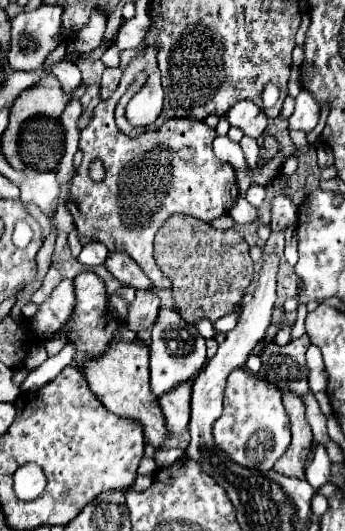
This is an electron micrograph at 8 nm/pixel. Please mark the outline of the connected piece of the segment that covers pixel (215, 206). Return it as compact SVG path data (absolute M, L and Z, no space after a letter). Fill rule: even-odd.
M146 45L146 49L132 59L132 63L124 71L116 91L108 99L102 99L96 105L90 123L80 131L80 149L82 149L84 157L82 157L82 163L78 167L76 177L72 179L66 209L70 211L70 215L74 219L78 239L80 239L82 245L88 245L92 241L100 241L108 247L110 253L114 253L114 251L128 253L136 261L136 265L144 269L144 273L154 281L154 285L158 289L170 289L172 281L158 269L158 265L152 257L152 241L154 241L156 231L174 213L186 213L186 215L192 215L200 221L206 221L206 223L210 223L216 217L226 215L238 199L238 185L236 185L236 173L234 173L232 165L220 163L216 159L216 155L212 151L212 141L216 137L216 131L212 127L208 127L204 121L198 121L198 119L168 119L158 131L146 131L144 135L140 135L136 139L126 137L116 127L114 107L116 107L118 99L128 89L130 79L134 79L142 69L158 69L156 53L158 53L156 47ZM94 157L102 157L102 161L106 163L106 179L102 183L94 183L88 177L88 165Z

